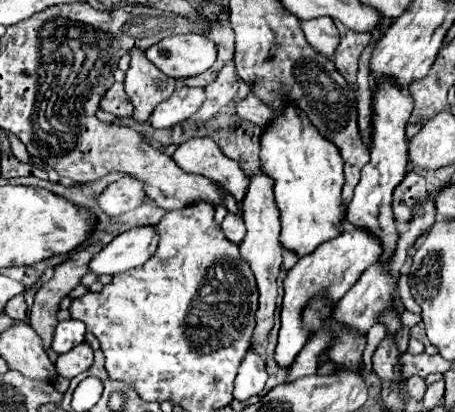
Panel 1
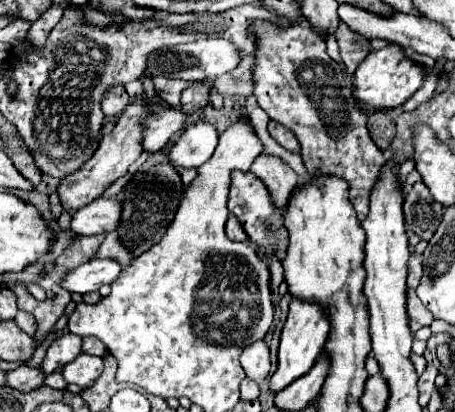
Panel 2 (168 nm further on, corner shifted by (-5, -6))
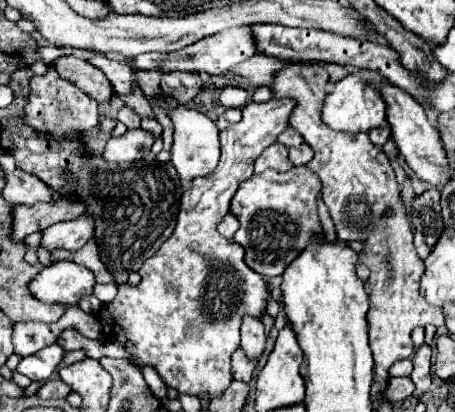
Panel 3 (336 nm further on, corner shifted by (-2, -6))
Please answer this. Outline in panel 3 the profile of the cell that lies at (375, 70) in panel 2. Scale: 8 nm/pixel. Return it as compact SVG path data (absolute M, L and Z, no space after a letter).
M358 69L350 75L346 75L344 79L340 79L338 83L334 83L334 87L330 89L330 93L324 99L324 107L322 107L322 121L332 129L332 131L340 131L340 133L368 133L370 129L382 127L386 123L386 105L382 101L382 97L378 95L376 89L372 89L370 85L364 85L366 79L372 81L384 81L384 77L376 75L376 71L366 71L366 69Z

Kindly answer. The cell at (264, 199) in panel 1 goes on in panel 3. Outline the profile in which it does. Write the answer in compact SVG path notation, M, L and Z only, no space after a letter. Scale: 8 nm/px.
M272 143L270 147L266 147L266 151L262 151L262 155L256 159L254 163L254 173L262 173L266 169L274 169L274 171L288 171L292 169L292 163L288 159L288 149L282 143Z

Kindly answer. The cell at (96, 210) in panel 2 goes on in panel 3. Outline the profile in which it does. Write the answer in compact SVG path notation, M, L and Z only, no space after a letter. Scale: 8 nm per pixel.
M82 215L72 221L60 221L42 231L40 247L54 253L56 249L78 251L88 239L94 237L94 223L90 223L90 215Z

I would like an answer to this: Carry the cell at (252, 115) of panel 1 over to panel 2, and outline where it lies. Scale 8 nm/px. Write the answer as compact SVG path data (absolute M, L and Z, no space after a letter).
M269 121L269 133L271 133L271 137L279 143L279 145L283 145L287 151L299 151L299 143L297 143L297 139L295 139L295 135L289 131L289 129L285 129L281 123L275 123L275 121Z

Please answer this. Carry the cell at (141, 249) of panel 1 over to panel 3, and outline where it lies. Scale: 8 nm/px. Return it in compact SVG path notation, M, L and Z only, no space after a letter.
M74 261L50 263L30 283L30 295L42 303L76 305L82 297L92 295L96 281L92 271Z

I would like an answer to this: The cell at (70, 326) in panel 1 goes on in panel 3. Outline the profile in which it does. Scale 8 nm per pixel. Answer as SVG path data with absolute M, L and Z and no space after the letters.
M54 343L54 345L42 349L42 351L34 353L34 355L30 355L30 357L22 359L16 371L26 375L26 377L30 377L32 381L44 383L44 381L50 379L50 375L54 373L54 369L56 369L56 365L60 363L62 357L64 357L62 347Z

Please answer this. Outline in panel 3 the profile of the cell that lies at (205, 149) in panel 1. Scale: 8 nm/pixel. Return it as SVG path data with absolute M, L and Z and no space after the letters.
M292 167L290 171L264 171L240 183L230 211L240 219L240 231L234 241L244 247L246 265L266 279L282 275L286 267L316 237L322 243L322 225L318 219L320 179L308 167Z

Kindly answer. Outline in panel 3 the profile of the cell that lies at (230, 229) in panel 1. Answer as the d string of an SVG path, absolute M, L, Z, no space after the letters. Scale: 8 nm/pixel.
M228 213L228 215L218 223L218 233L220 233L222 237L226 237L226 239L232 239L234 233L238 231L238 227L240 227L238 219L236 219L232 213Z

